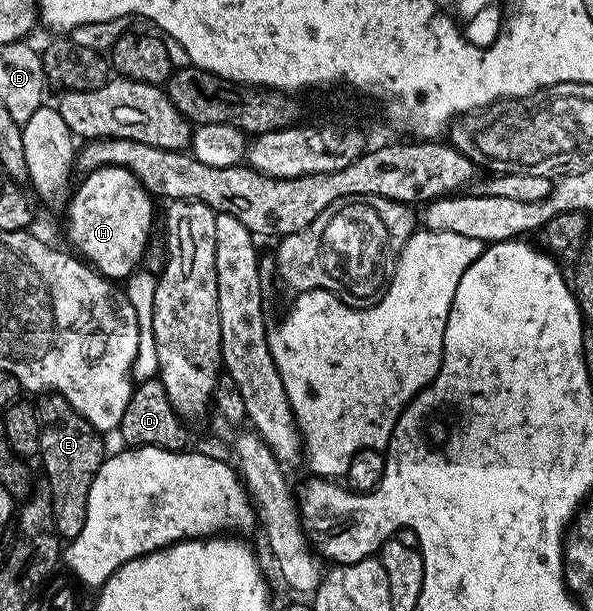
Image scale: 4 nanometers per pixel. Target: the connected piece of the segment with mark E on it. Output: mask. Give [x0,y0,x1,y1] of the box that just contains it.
[38,393,106,540]

